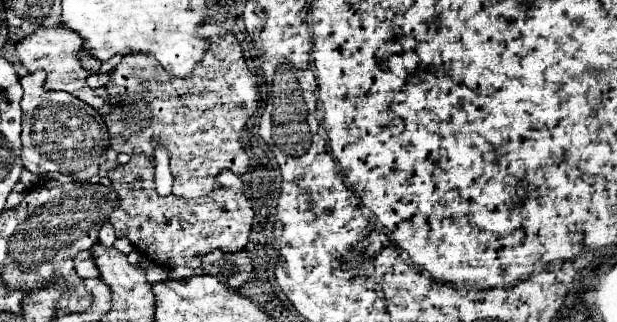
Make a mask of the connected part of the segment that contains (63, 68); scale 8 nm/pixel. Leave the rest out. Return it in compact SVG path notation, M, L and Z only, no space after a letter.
M38 28L34 34L26 36L24 40L18 42L16 46L18 58L26 66L28 72L34 70L46 70L46 88L48 90L64 90L70 92L72 96L80 98L82 102L100 108L104 104L102 98L94 94L94 90L88 86L88 70L80 62L80 52L82 52L82 38L76 32L70 32L66 28Z

